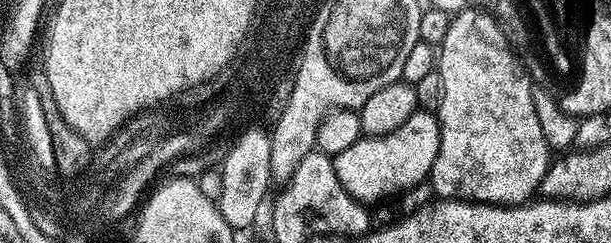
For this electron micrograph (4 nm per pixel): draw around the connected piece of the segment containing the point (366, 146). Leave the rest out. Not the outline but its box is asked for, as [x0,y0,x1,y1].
[333,132,424,204]

